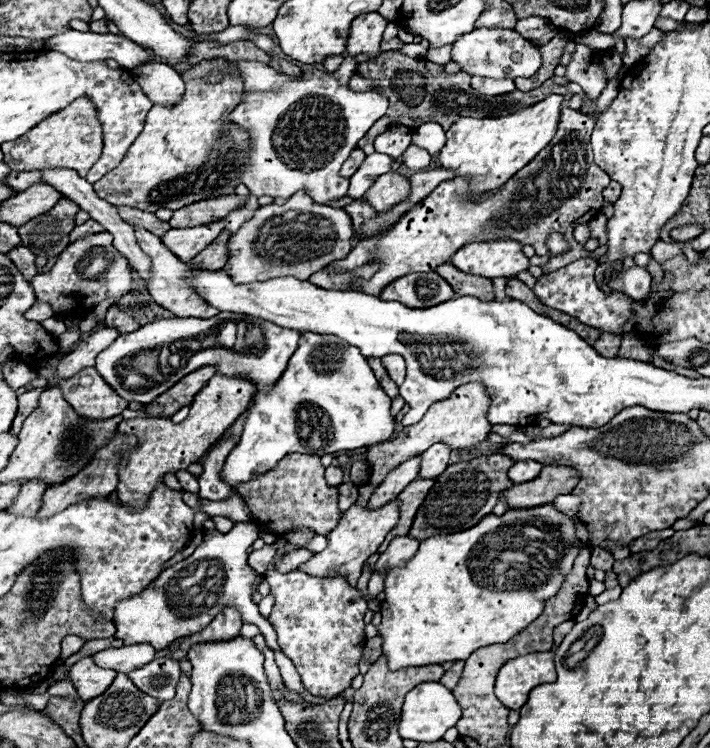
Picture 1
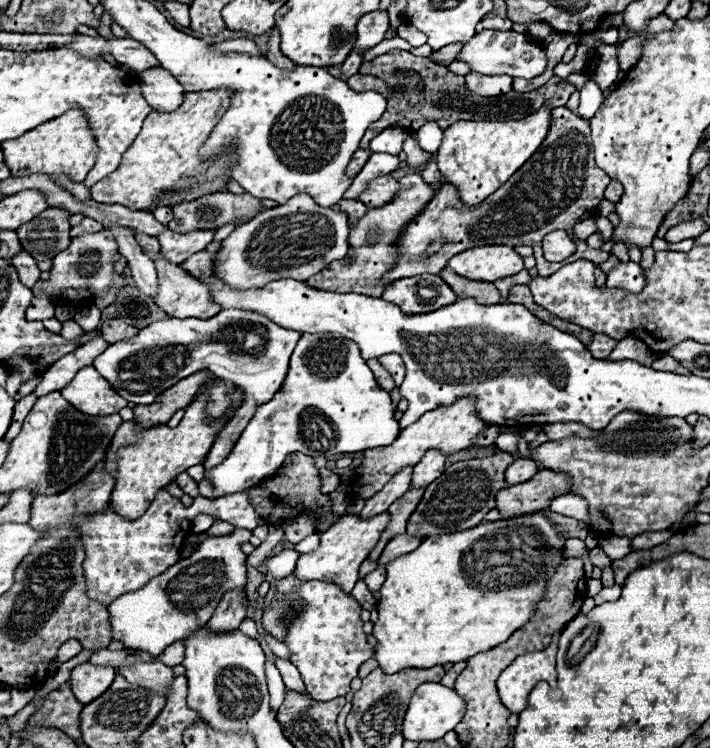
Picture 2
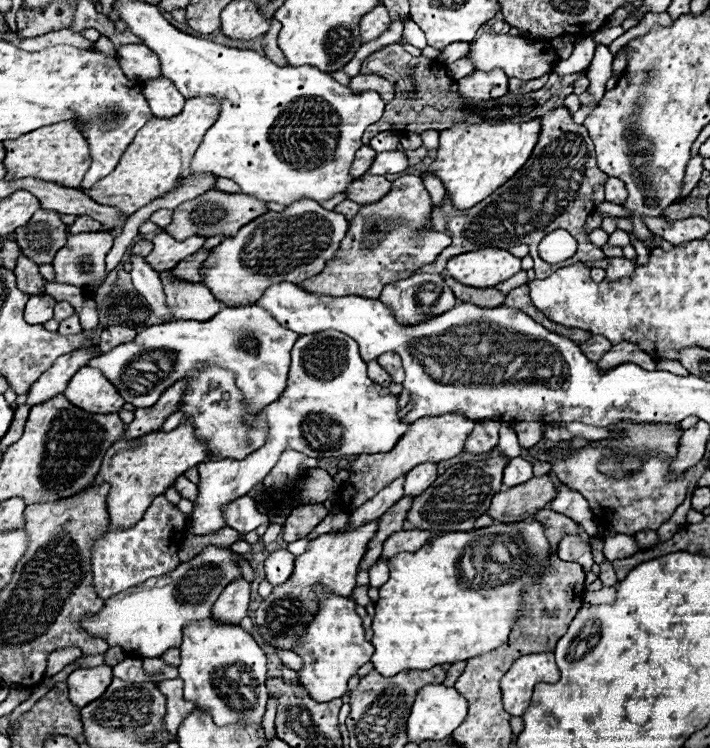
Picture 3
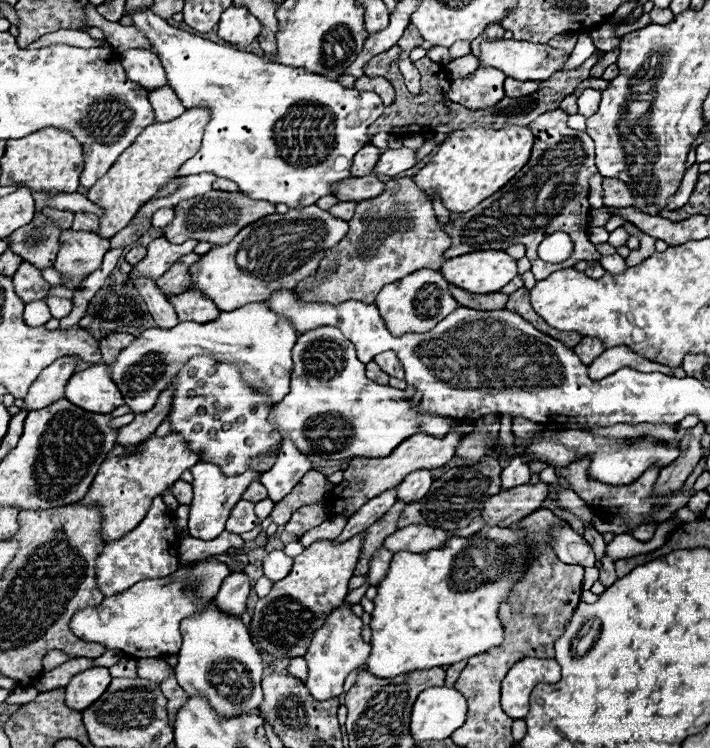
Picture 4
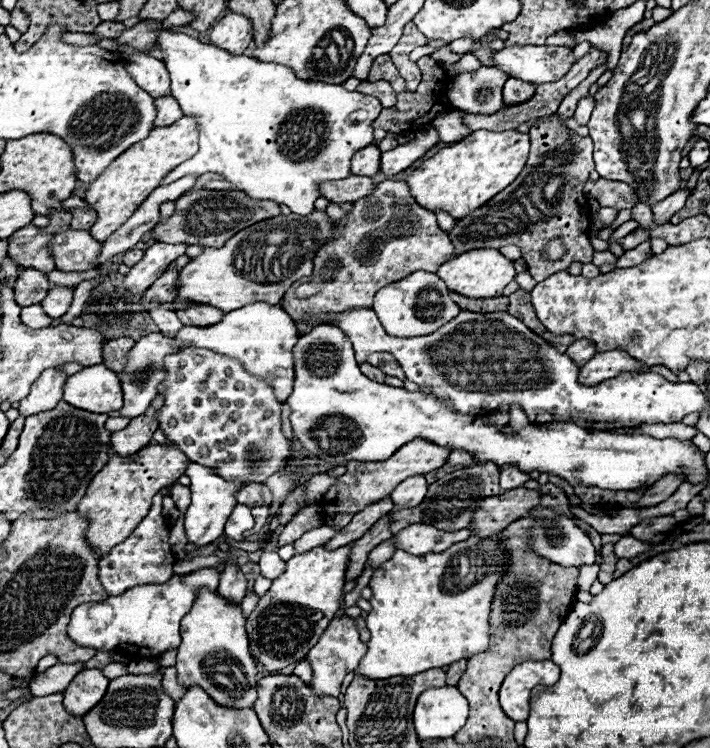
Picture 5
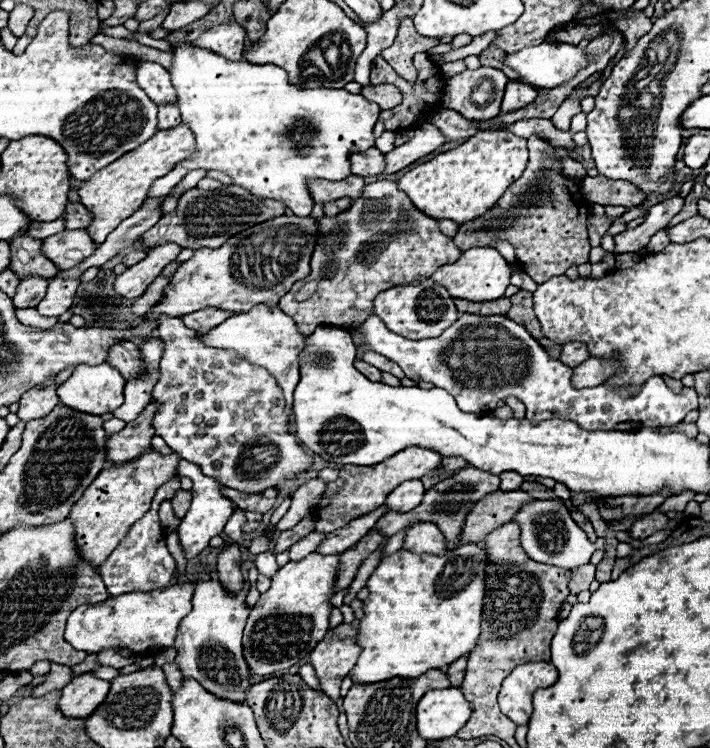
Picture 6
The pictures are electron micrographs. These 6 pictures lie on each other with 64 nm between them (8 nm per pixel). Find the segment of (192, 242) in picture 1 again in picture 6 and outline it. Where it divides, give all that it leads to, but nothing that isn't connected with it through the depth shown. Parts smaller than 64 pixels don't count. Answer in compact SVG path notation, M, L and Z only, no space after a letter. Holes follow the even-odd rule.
M162 244L156 246L152 252L148 252L148 256L134 264L132 268L128 268L124 274L120 274L114 282L114 290L120 298L138 298L150 284L152 280L162 272L164 266L168 266L180 252L182 248L176 244Z

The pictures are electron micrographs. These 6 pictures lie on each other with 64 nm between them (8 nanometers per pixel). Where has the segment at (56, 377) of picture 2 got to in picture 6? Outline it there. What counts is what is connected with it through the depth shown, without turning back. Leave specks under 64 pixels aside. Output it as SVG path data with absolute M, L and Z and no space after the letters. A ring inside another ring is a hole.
M48 380L42 386L36 386L32 390L28 390L22 398L20 398L20 408L18 408L18 418L22 422L30 422L34 418L44 418L44 414L50 414L52 408L58 404L56 398L56 388L52 386L52 380Z

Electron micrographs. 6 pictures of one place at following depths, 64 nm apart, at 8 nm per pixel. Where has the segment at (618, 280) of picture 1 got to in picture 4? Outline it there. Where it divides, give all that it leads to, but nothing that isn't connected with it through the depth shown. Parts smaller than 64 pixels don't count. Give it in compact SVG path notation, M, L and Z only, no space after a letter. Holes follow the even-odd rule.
M618 254L600 256L600 258L598 258L598 262L600 262L600 266L602 266L604 270L608 270L610 274L620 274L620 270L626 270L626 268L628 268L628 266L624 264L624 258L622 258L622 256L618 256Z

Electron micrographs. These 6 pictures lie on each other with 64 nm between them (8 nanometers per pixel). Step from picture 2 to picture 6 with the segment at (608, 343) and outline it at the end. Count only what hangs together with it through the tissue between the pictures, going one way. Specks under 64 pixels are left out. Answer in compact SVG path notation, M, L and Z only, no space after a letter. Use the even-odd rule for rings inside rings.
M568 342L568 344L562 346L560 362L564 362L566 366L576 368L576 366L582 364L586 358L588 358L588 350L586 350L584 344L580 344L580 342Z

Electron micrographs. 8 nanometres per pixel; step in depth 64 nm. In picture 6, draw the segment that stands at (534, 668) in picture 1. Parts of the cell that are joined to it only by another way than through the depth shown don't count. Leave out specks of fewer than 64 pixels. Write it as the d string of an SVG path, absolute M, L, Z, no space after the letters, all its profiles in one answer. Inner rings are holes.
M526 662L516 666L504 680L498 694L500 710L516 724L526 726L532 714L532 694L538 688L552 686L558 680L558 670L550 662Z

